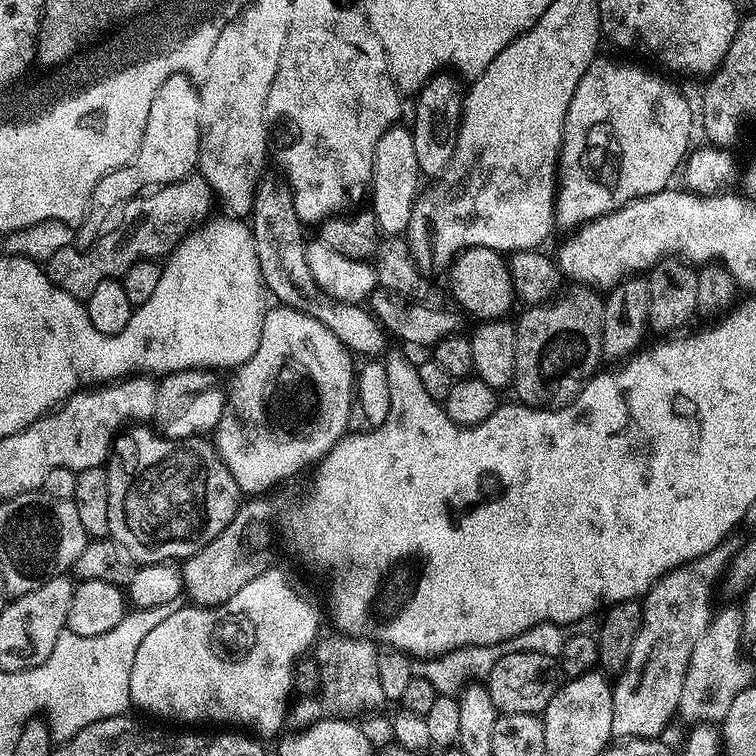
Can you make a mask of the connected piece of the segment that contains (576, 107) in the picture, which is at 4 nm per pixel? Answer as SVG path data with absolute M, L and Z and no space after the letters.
M600 54L590 62L586 74L582 74L564 119L564 145L560 148L556 196L559 223L579 226L602 214L610 214L632 200L663 192L669 187L668 164L680 166L685 163L690 152L690 106L681 89L667 84L663 75L652 72L615 64L610 57Z

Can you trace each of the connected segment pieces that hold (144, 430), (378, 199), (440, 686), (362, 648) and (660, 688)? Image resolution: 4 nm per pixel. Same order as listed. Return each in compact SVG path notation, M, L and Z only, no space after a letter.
M136 426L128 431L113 440L112 453L106 461L110 478L111 539L122 542L134 554L137 565L183 561L226 530L242 503L240 487L216 453L215 443L207 444L204 438L171 440L159 431L151 432L148 426Z
M411 127L388 128L376 137L374 150L374 166L370 185L370 208L376 213L379 231L404 234L408 231L408 223L412 221L412 213L417 207L416 191L420 188L422 177L418 166L418 157L414 155L414 138Z
M535 624L530 626L530 630L518 634L506 642L487 644L486 646L474 646L471 644L465 648L451 648L449 652L444 652L440 656L421 659L415 665L414 672L415 675L426 678L434 686L437 694L454 694L467 682L480 682L487 678L490 670L494 670L494 665L506 654L537 652L553 658L559 657L562 646L566 646L569 635L569 629L562 624Z
M325 635L315 645L314 663L318 669L318 680L324 683L324 692L340 708L348 712L372 712L375 708L385 707L382 685L378 678L378 645L367 636Z
M729 538L723 540L716 549L708 552L705 556L700 556L696 560L686 562L677 568L671 568L666 575L658 578L658 582L654 582L654 586L649 592L644 593L642 597L642 607L644 610L644 621L638 630L638 638L634 638L634 650L630 650L630 658L626 662L624 669L615 677L612 684L612 701L614 702L614 722L612 723L613 737L620 740L651 740L659 737L661 732L673 723L672 715L675 717L680 710L680 699L682 698L682 682L686 682L686 670L690 666L690 656L694 654L694 646L698 646L698 640L702 638L702 634L706 634L709 622L712 621L714 615L714 607L712 608L712 580L716 580L720 576L720 571L727 569L733 563L736 544L735 539Z

